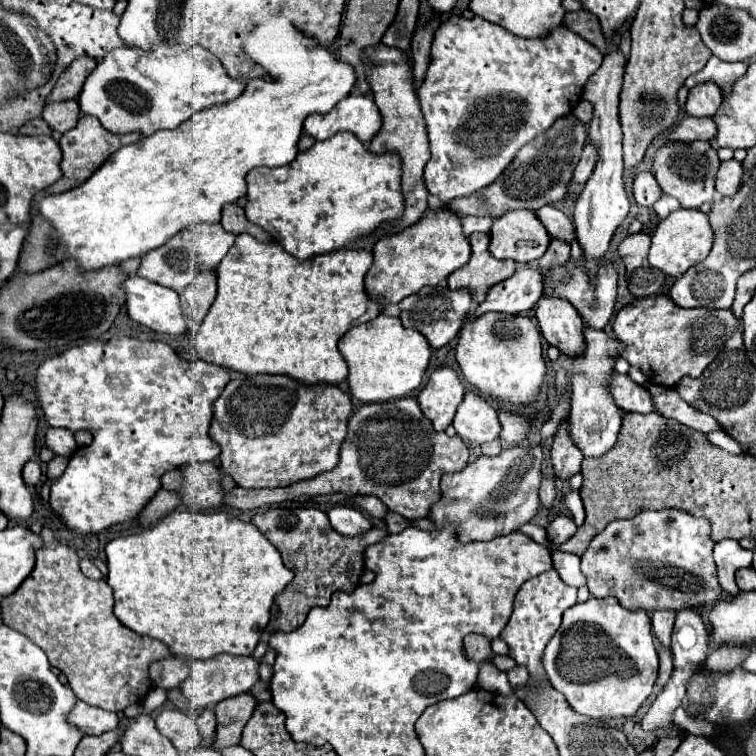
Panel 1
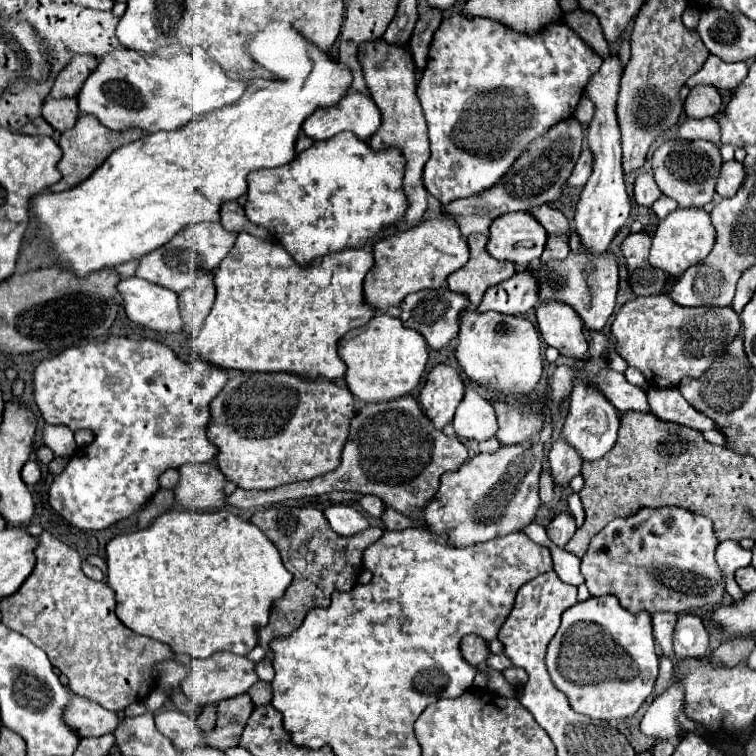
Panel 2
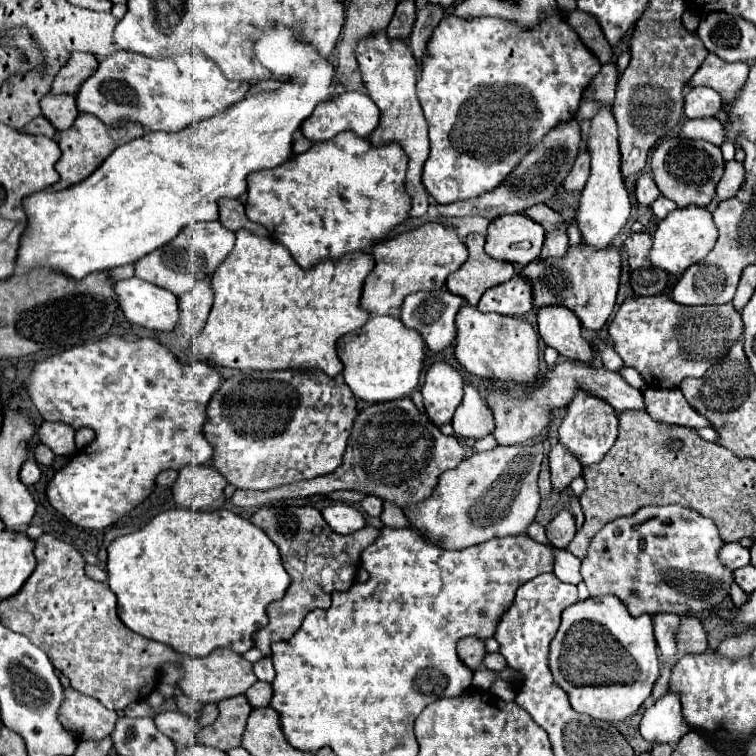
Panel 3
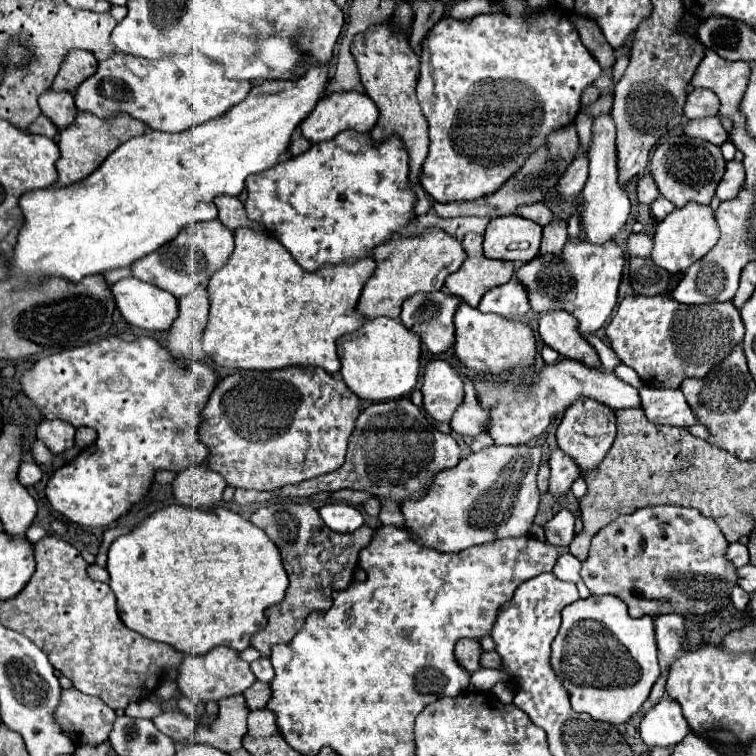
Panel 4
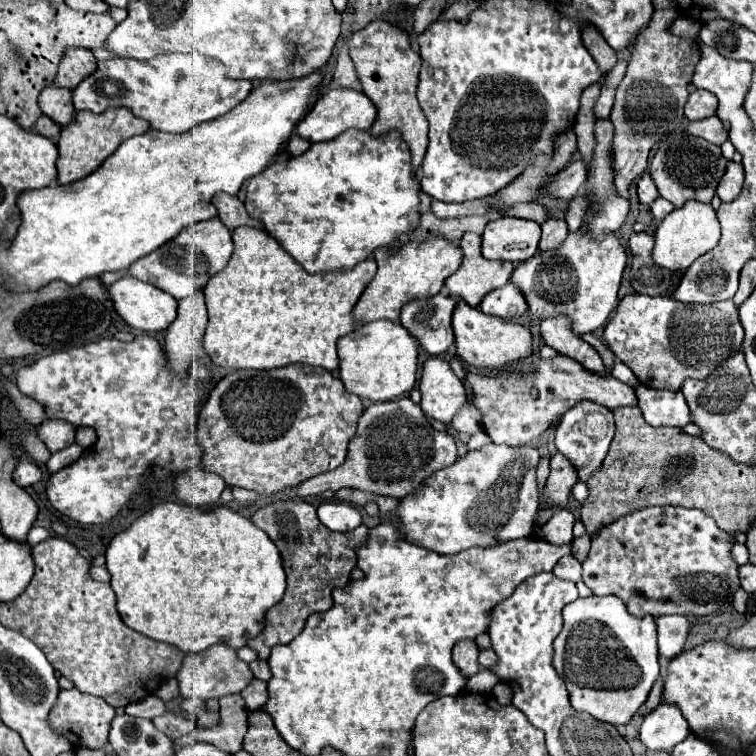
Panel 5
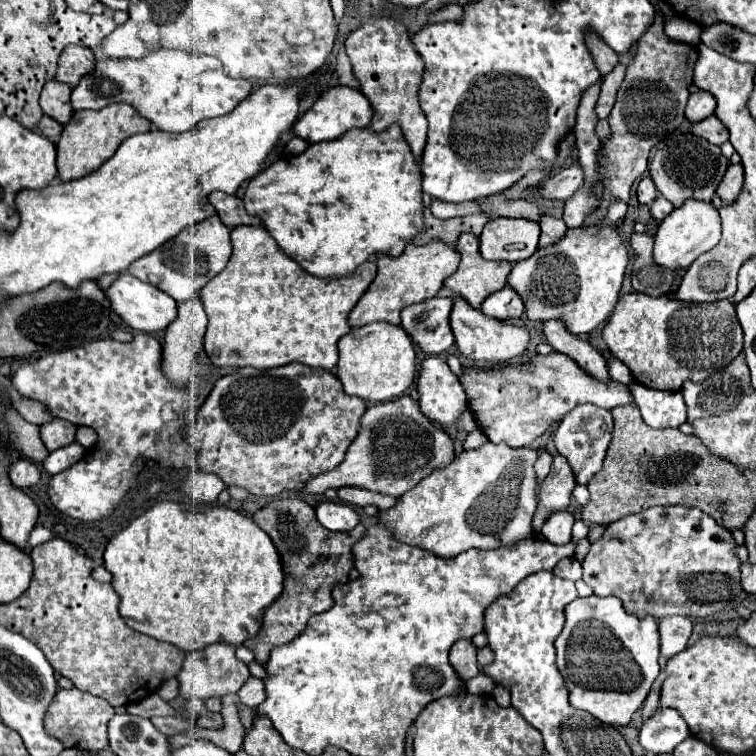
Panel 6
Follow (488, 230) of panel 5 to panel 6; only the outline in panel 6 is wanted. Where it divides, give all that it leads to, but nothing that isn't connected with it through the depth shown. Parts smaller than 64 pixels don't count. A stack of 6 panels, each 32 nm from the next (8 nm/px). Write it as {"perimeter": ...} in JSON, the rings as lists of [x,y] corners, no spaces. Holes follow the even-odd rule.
{"perimeter":[[[492,218],[480,234],[480,254],[486,260],[518,262],[536,252],[538,236],[538,222]]]}

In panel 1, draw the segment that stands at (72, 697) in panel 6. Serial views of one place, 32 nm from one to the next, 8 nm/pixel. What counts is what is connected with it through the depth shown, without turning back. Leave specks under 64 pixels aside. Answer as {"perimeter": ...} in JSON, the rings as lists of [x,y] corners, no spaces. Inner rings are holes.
{"perimeter":[[[76,700],[68,714],[68,722],[84,732],[84,736],[100,736],[104,732],[116,730],[118,716],[114,712],[102,710],[98,706],[88,706],[84,700]]]}

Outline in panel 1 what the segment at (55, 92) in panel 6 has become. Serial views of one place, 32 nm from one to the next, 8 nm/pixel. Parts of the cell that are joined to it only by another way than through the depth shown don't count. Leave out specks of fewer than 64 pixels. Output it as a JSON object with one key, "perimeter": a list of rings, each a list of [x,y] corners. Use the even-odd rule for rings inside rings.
{"perimeter":[[[64,100],[64,102],[48,102],[44,106],[42,118],[48,122],[48,126],[54,132],[64,134],[66,130],[74,128],[80,118],[80,108],[76,100]]]}

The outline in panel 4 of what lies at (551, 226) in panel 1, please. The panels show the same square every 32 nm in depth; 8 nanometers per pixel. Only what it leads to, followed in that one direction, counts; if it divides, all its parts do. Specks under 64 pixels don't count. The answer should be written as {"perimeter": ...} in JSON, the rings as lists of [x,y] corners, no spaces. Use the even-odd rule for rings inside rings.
{"perimeter":[[[538,202],[538,204],[526,204],[526,206],[520,206],[520,208],[516,210],[516,216],[534,220],[534,222],[538,222],[540,226],[546,226],[548,222],[554,220],[552,212],[550,212],[544,204],[540,204],[540,202]]]}

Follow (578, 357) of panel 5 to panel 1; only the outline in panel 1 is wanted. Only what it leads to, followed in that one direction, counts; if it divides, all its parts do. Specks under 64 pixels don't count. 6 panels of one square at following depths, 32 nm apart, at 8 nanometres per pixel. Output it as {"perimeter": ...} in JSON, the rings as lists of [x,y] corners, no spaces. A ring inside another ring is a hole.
{"perimeter":[[[542,296],[538,300],[538,306],[536,306],[536,318],[538,318],[540,332],[542,332],[544,340],[550,346],[556,346],[562,354],[566,354],[566,356],[580,356],[586,350],[586,342],[584,342],[584,334],[582,334],[582,324],[584,322],[582,322],[580,314],[574,310],[574,306],[570,306],[570,302]]]}

